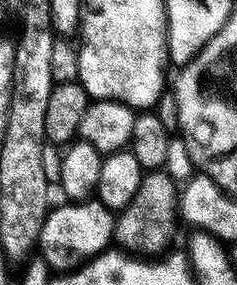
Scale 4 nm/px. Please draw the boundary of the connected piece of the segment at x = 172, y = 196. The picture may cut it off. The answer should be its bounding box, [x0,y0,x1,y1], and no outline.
[114,170,180,256]

